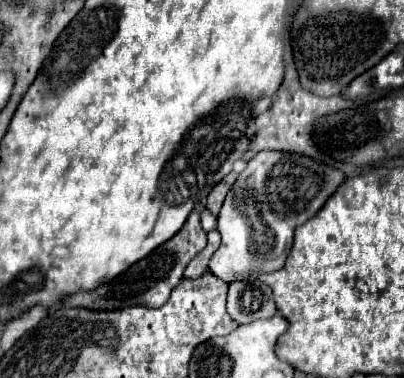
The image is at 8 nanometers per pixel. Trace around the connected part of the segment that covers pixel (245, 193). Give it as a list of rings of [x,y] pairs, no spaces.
[[[259,152],[255,154],[247,168],[239,174],[233,184],[233,190],[227,194],[223,208],[217,216],[217,230],[221,234],[221,246],[209,260],[209,270],[221,278],[223,282],[231,284],[235,280],[245,280],[251,274],[259,272],[275,272],[283,268],[287,254],[293,246],[293,232],[299,224],[305,224],[313,218],[325,200],[343,184],[345,174],[335,170],[327,164],[319,164],[301,154],[283,154],[283,152]]]

